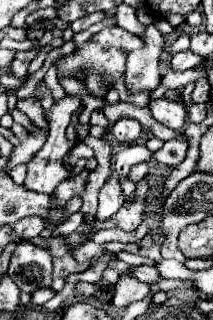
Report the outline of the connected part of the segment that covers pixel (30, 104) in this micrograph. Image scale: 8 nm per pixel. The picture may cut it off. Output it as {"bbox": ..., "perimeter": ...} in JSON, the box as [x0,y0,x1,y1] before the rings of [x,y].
{"bbox":[16,97,49,130],"perimeter":[[[31,97],[16,103],[16,108],[27,115],[34,123],[44,130],[49,130],[48,121],[44,115],[44,109],[35,97]]]}

